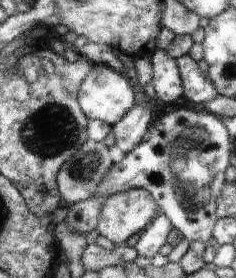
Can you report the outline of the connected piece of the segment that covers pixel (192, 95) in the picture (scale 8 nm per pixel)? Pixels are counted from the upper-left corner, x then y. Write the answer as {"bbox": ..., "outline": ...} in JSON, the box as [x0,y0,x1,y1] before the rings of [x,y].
{"bbox":[176,54,217,107],"outline":[[[185,54],[176,60],[183,86],[183,103],[194,107],[202,107],[209,103],[217,95],[216,87],[213,87],[212,80],[202,74],[189,54]]]}

